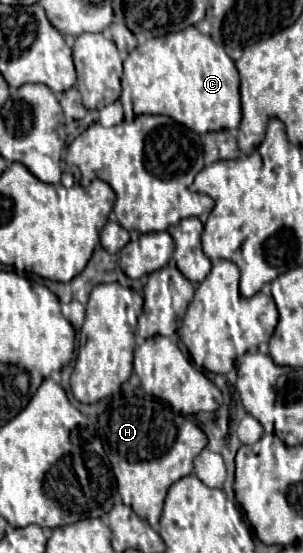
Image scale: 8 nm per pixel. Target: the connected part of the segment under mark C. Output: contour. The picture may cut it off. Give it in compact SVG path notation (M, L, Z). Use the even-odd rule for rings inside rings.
M201 21L197 29L187 27L179 33L149 39L129 53L123 63L119 98L124 119L131 121L136 115L149 113L167 115L195 133L239 127L241 103L235 63L225 49L217 45L219 39L215 37L215 28L211 24ZM209 33L211 35L207 37Z

